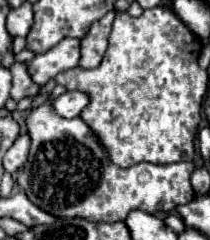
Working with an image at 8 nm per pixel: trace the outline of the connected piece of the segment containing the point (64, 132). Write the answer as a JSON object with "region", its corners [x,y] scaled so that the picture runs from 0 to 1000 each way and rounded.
{"region":[[[276,350],[238,408],[162,450],[124,500],[152,608],[143,650],[86,725],[86,775],[162,850],[181,850],[181,867],[276,908],[381,900],[429,925],[562,925],[600,917],[629,875],[790,892],[838,858],[924,833],[924,792],[905,775],[905,725],[924,717],[914,675],[781,692],[667,675],[619,700],[552,692],[467,592],[467,567],[390,492],[314,500],[257,467],[248,425],[305,383],[314,367]]]}

